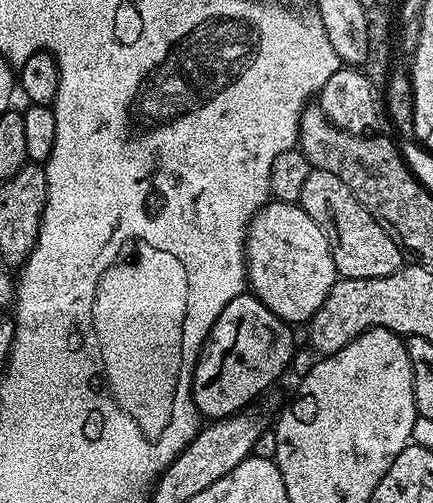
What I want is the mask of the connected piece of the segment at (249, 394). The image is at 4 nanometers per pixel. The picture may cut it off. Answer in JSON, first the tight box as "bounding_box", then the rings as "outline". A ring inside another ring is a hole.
{"bounding_box":[192,292,294,420],"outline":[[[245,292],[234,296],[222,308],[222,316],[214,320],[192,373],[192,399],[201,415],[215,420],[251,407],[248,405],[267,386],[274,385],[284,369],[289,369],[294,355],[292,330],[289,323],[270,312],[255,294]]]}

